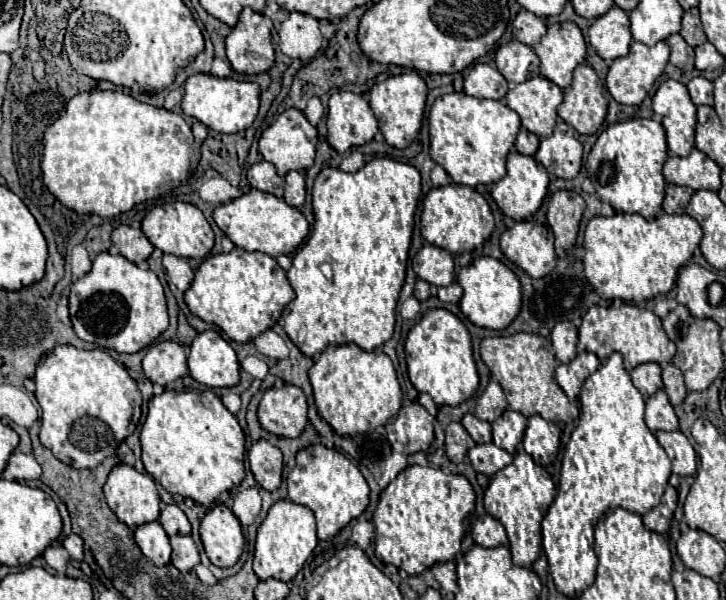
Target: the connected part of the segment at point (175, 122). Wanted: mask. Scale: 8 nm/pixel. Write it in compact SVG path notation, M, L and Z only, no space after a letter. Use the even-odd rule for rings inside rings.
M90 91L90 93L78 93L74 95L68 105L66 105L66 111L60 119L56 119L44 133L44 139L42 139L42 159L40 159L40 167L42 167L42 179L44 179L44 185L48 187L48 191L68 209L84 215L84 213L94 213L94 215L100 215L100 217L116 217L124 211L130 211L134 205L142 203L142 201L148 201L148 199L154 199L166 191L172 191L174 187L178 187L182 181L188 179L190 171L196 167L200 159L200 151L194 147L194 137L192 137L192 129L190 125L176 113L172 111L166 111L166 109L158 109L158 107L152 107L152 105L146 105L146 103L140 103L136 101L134 97L122 93L122 91Z

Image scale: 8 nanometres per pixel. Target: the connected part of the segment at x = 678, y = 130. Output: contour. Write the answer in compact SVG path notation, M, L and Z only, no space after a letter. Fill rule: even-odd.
M666 79L652 99L652 109L662 117L668 149L674 155L688 157L688 153L694 149L696 105L688 97L686 85L674 79Z

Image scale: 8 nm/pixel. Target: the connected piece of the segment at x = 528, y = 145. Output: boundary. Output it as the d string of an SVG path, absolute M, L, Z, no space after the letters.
M524 127L520 129L518 139L516 139L516 149L518 149L522 155L534 155L536 149L538 149L538 143L540 143L540 139L538 139L534 133L526 131Z

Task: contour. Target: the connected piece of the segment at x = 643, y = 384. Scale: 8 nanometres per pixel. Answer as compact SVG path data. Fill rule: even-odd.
M642 363L630 371L632 383L644 395L644 399L654 395L658 389L662 389L660 373L662 373L662 369L658 363Z

